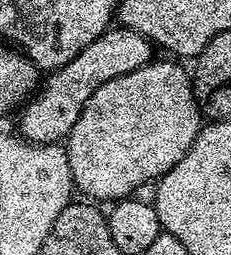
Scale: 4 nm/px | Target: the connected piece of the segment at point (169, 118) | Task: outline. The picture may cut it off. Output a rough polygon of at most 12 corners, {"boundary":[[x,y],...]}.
{"boundary":[[151,61],[96,89],[64,140],[74,186],[117,201],[204,126],[192,75]]}

